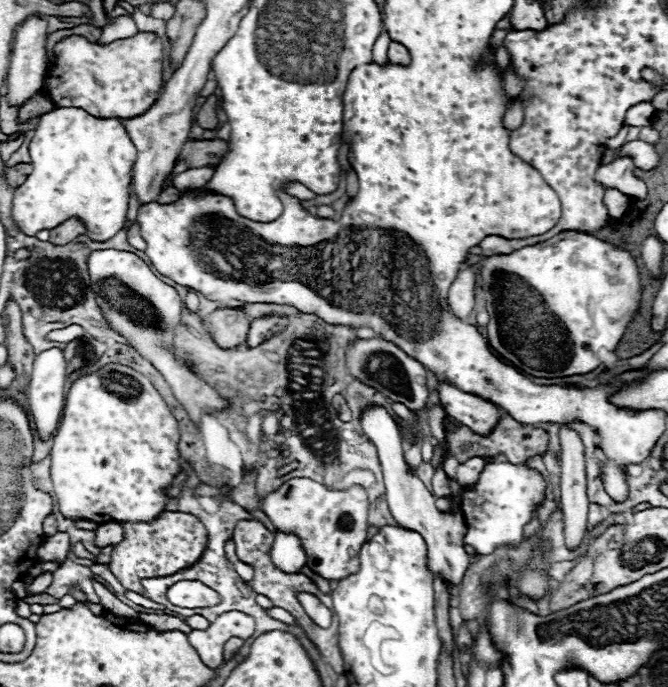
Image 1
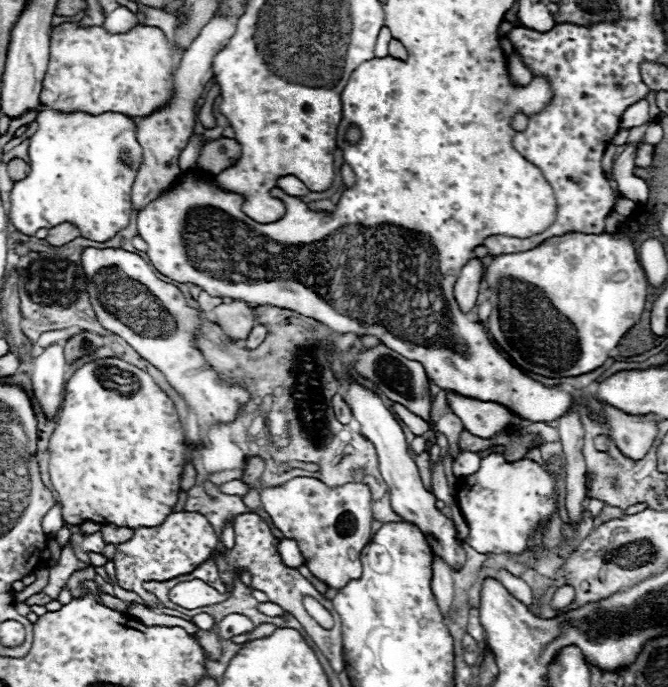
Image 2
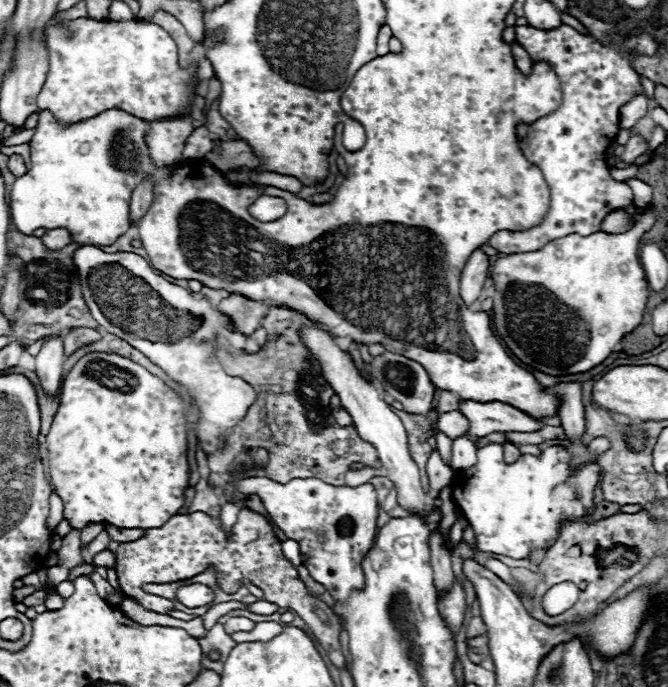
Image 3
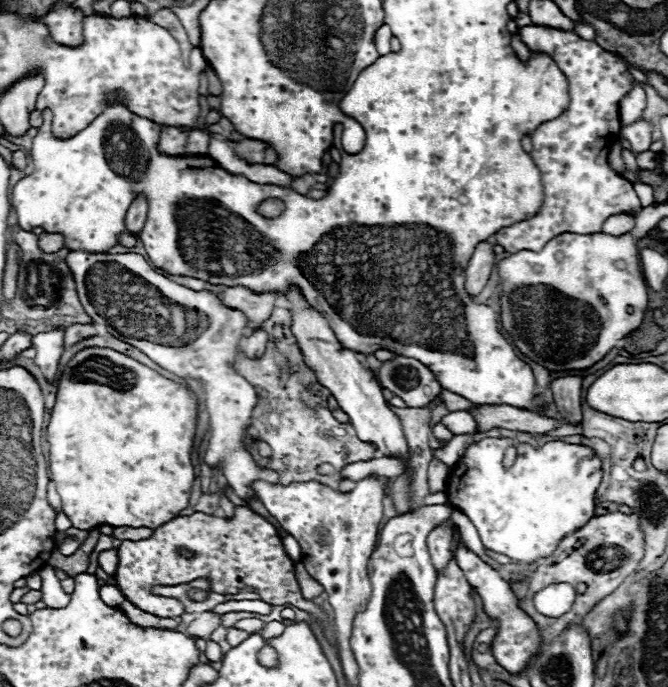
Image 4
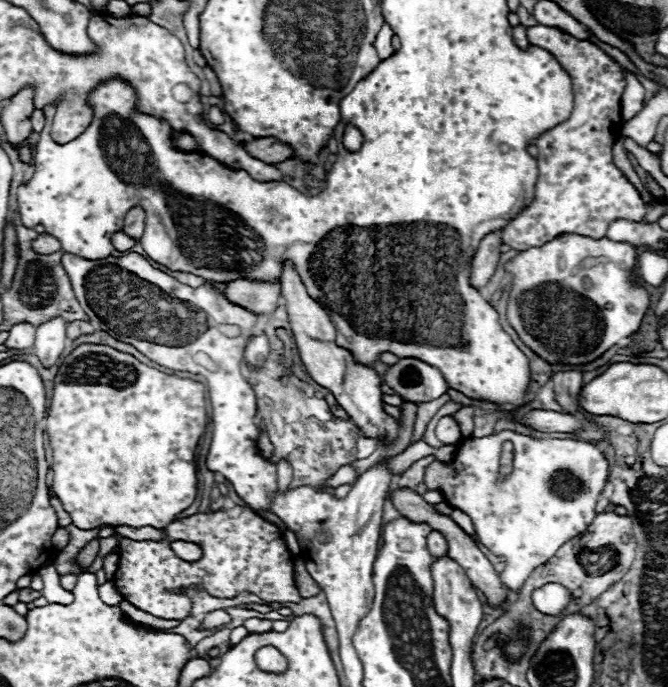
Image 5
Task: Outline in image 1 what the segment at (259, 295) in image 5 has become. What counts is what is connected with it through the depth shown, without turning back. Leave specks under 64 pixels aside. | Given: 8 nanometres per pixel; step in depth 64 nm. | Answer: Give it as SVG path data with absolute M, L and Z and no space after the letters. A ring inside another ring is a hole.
M218 308L206 318L206 326L220 348L234 348L246 342L250 320L240 308Z

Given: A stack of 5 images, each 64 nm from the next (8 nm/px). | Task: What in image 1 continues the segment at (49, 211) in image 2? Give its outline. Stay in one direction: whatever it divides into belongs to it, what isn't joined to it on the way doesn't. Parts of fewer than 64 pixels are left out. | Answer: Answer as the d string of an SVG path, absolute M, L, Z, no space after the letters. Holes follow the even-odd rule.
M56 108L38 118L34 138L30 140L32 174L14 190L12 198L12 218L16 226L34 236L40 230L50 230L62 224L62 220L78 218L86 226L86 236L96 242L110 240L126 224L128 196L132 168L136 162L136 146L132 144L122 118L86 118L82 108Z

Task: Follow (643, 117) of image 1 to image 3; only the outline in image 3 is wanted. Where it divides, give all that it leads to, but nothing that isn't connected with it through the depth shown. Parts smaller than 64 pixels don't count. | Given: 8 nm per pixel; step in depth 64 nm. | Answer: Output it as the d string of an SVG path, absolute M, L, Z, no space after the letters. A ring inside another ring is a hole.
M644 94L634 96L620 108L620 128L632 128L648 112L648 98Z

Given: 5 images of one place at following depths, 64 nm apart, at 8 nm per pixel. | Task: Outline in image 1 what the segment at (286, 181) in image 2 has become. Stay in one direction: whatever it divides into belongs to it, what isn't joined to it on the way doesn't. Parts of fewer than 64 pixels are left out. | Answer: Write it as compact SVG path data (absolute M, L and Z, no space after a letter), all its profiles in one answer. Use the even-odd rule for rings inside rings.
M288 182L284 188L286 188L286 192L288 192L290 196L296 196L298 200L310 200L310 198L316 196L312 190L308 190L308 188L306 188L304 184L300 184L300 182Z

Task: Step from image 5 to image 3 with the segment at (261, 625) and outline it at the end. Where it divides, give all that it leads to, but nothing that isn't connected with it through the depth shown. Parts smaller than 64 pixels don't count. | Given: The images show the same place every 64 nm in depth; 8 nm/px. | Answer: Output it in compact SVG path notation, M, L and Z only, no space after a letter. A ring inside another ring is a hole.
M230 618L226 624L224 624L224 630L226 634L232 634L232 632L250 632L256 624L248 618Z

